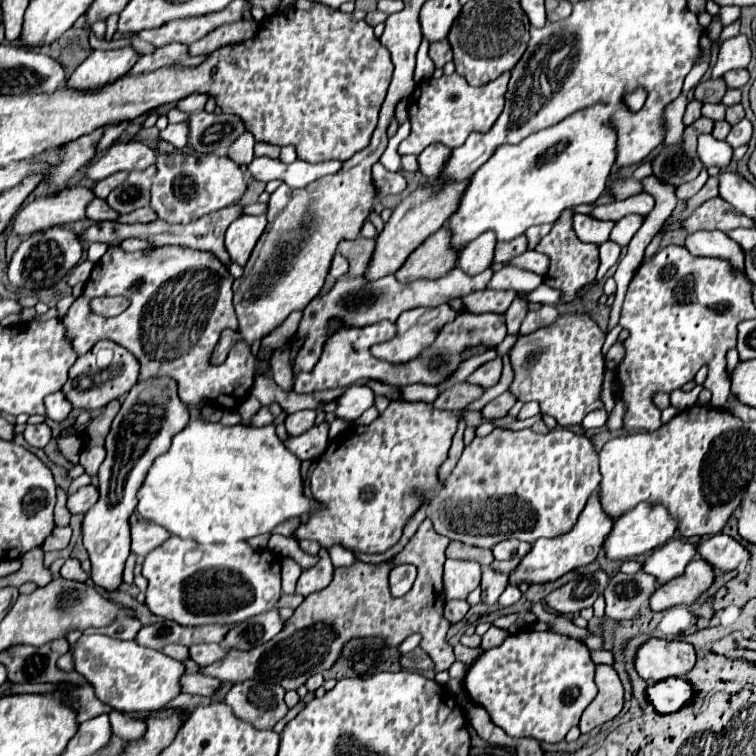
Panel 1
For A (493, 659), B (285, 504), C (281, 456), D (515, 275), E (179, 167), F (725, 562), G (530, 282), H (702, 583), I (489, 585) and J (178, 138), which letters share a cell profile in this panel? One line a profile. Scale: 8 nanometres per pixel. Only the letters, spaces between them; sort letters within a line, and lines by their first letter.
A
B C
D G
E
F
H
I
J

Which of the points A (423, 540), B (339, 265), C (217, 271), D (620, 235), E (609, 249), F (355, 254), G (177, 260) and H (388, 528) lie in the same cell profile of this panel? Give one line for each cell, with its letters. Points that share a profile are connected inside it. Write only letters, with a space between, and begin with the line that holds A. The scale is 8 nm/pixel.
A
B
C G
D
E
F
H

